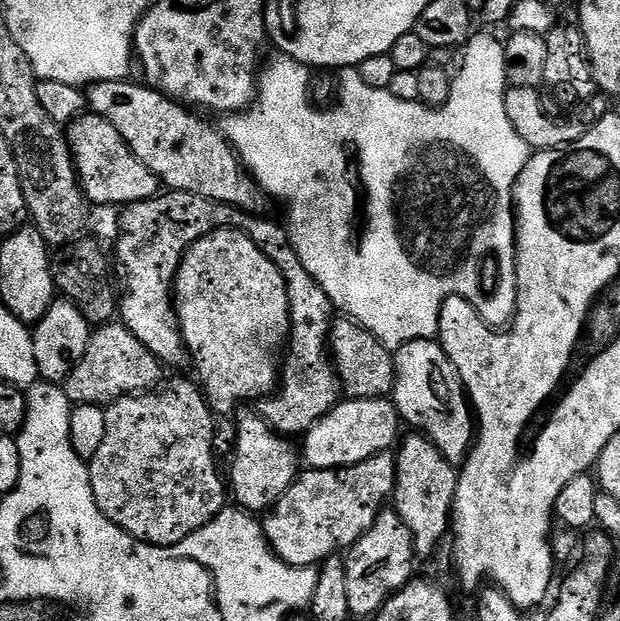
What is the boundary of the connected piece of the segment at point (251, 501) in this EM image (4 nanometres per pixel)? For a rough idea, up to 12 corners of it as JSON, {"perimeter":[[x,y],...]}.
{"perimeter":[[237,413],[228,484],[237,507],[269,510],[300,452],[261,415]]}

